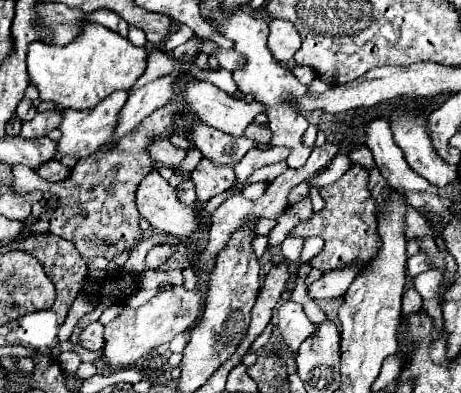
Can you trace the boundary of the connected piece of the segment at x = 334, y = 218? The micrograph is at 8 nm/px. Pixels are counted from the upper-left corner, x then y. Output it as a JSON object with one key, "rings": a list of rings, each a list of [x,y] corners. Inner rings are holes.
{"rings":[[[353,165],[349,171],[345,171],[337,183],[331,183],[321,189],[325,207],[319,213],[313,213],[307,221],[293,227],[289,233],[291,237],[309,239],[313,235],[319,235],[325,239],[325,247],[319,255],[311,259],[311,265],[321,271],[337,269],[339,265],[351,265],[353,261],[361,261],[365,265],[379,247],[379,235],[375,229],[375,199],[371,197],[371,191],[367,187],[369,173],[361,165]]]}

